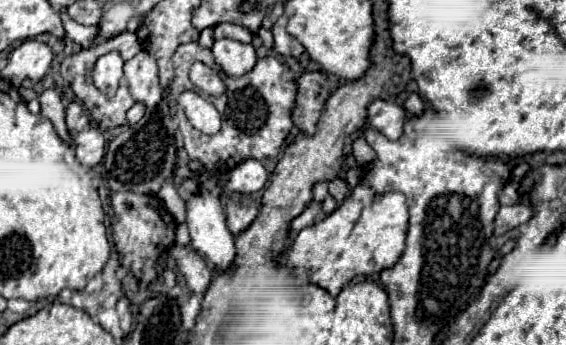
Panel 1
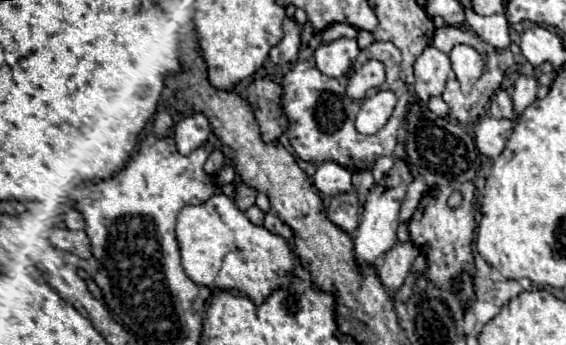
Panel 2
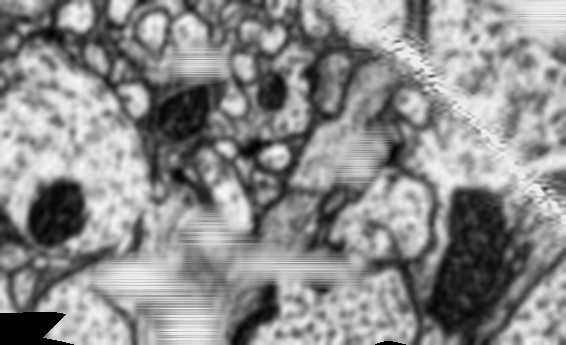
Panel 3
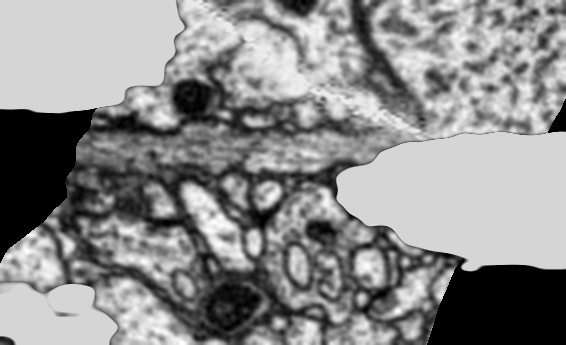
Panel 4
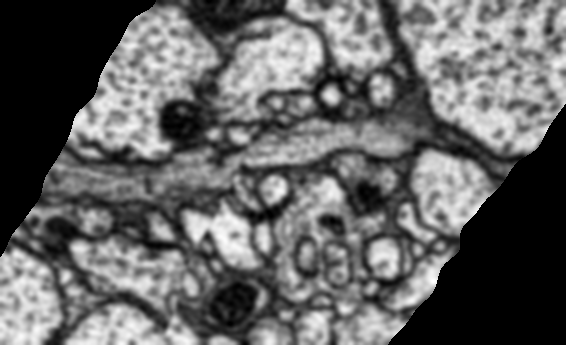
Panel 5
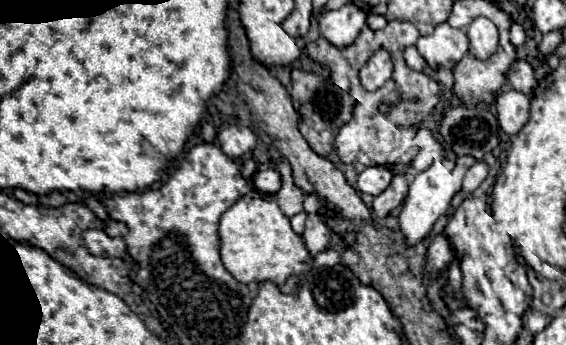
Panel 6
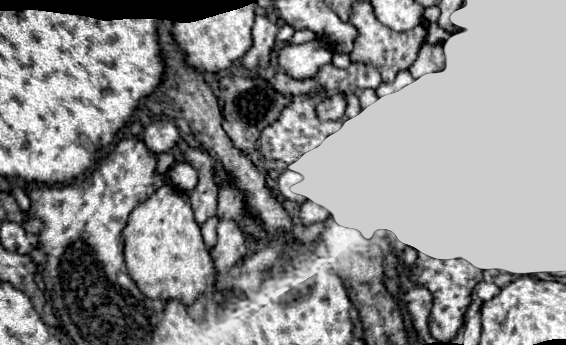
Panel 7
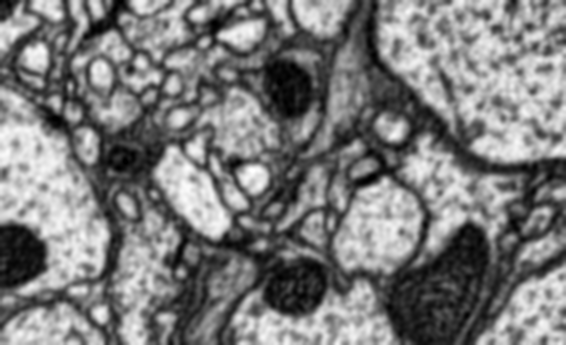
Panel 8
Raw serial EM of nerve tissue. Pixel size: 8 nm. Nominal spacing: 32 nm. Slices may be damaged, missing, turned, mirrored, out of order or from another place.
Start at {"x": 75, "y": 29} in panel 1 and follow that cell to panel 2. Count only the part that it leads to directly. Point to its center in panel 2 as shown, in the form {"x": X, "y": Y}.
{"x": 494, "y": 29}

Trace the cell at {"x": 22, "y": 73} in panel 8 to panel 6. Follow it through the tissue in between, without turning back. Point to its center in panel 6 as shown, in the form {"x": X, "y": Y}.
{"x": 549, "y": 44}

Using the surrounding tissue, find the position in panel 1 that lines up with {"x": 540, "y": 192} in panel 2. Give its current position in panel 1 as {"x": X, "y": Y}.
{"x": 43, "y": 205}

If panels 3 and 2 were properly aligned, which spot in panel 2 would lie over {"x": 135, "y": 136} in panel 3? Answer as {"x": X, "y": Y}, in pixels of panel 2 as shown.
{"x": 496, "y": 172}

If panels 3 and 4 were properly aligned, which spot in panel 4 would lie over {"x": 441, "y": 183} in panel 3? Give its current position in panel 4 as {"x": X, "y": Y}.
{"x": 306, "y": 36}

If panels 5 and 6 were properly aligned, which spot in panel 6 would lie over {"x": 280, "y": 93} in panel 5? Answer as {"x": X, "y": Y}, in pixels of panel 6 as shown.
{"x": 290, "y": 220}

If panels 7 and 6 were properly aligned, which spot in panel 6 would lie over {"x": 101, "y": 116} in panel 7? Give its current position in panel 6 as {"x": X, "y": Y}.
{"x": 168, "y": 125}

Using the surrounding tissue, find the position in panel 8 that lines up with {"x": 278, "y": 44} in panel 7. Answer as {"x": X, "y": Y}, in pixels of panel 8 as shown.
{"x": 265, "y": 17}

